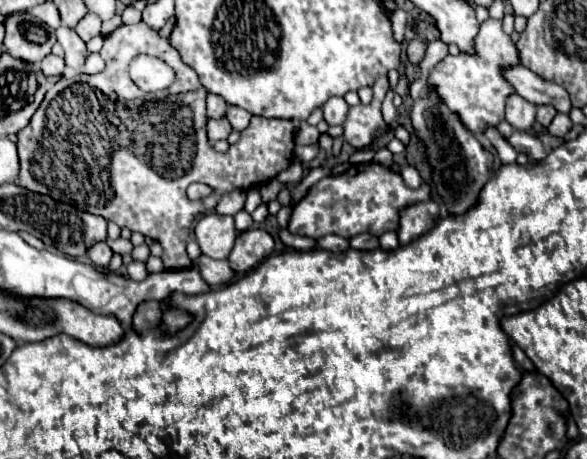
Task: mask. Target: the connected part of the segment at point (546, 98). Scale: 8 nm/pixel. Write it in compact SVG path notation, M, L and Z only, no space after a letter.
M525 66L503 68L503 76L515 88L515 92L519 96L523 96L525 100L529 100L531 104L537 104L537 106L551 104L551 106L555 106L557 112L565 112L565 114L571 110L567 90L561 88L559 84L539 78L529 68L525 68Z

